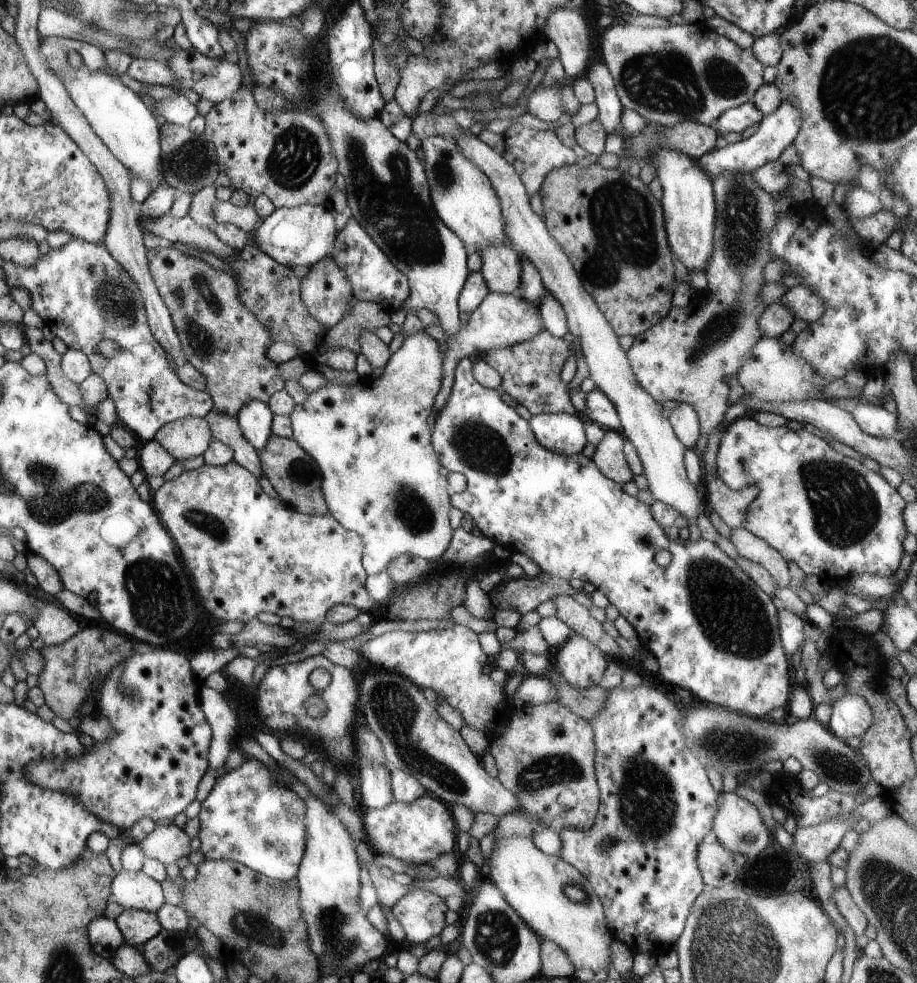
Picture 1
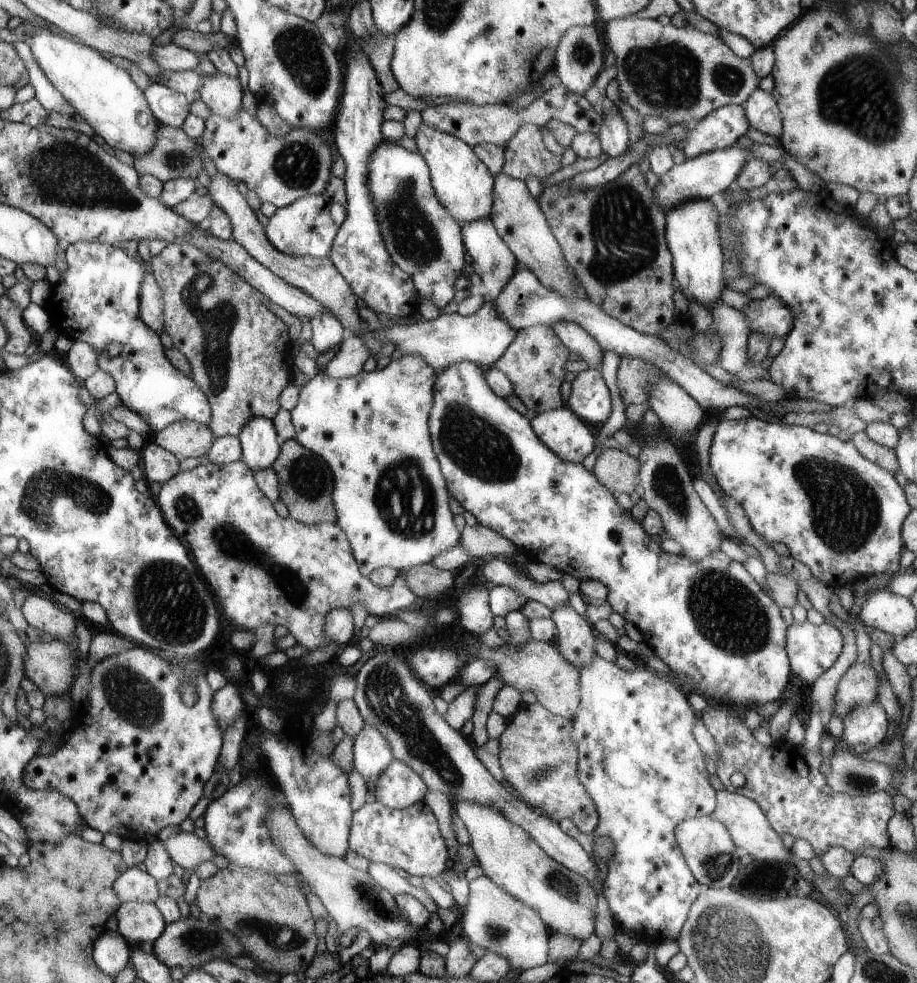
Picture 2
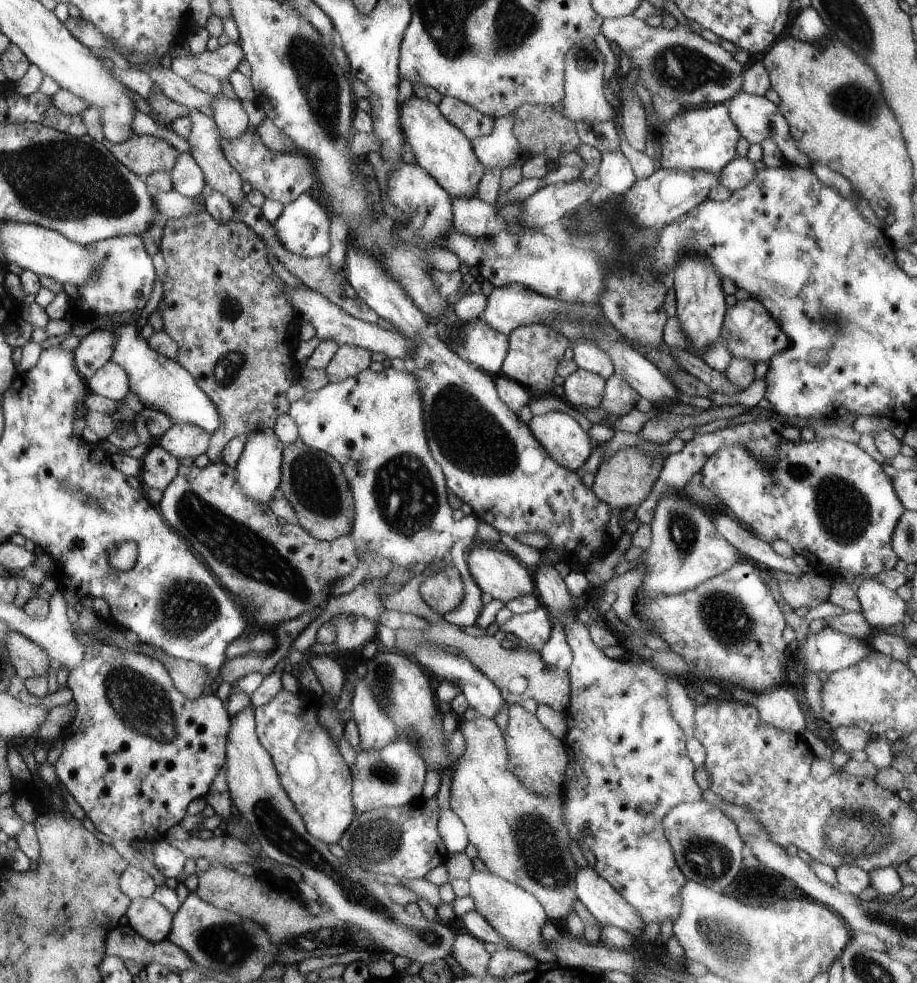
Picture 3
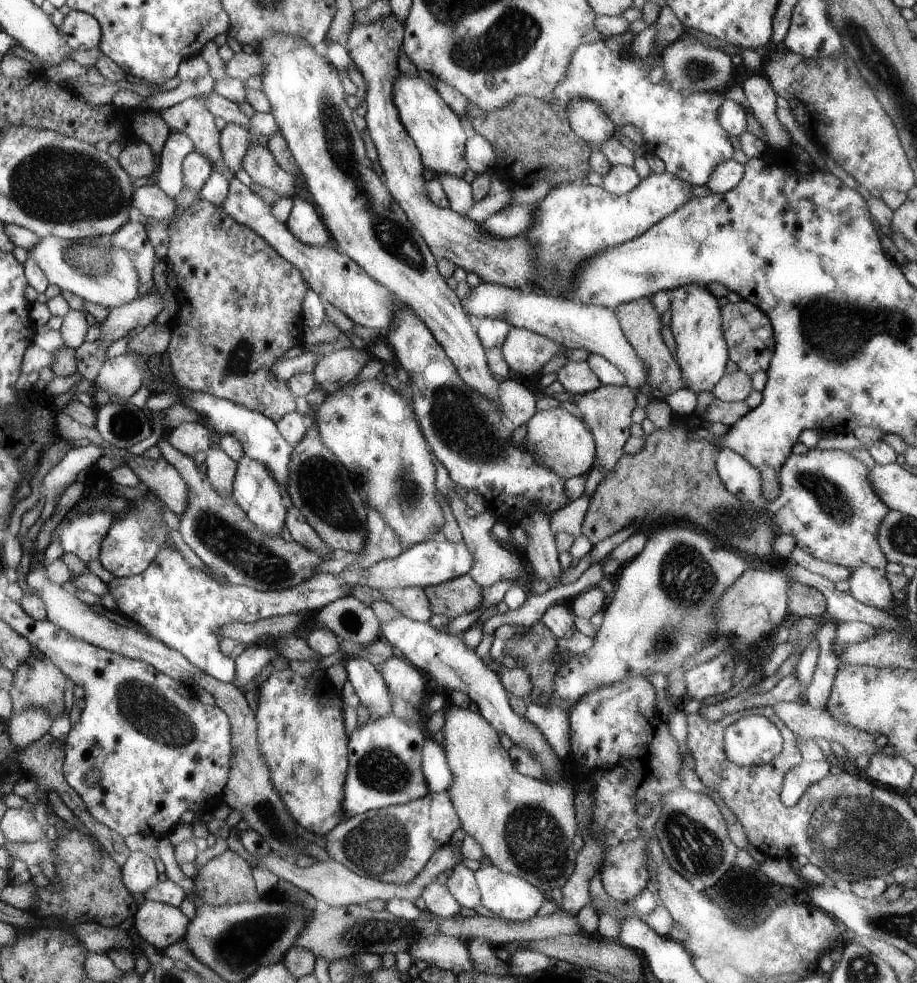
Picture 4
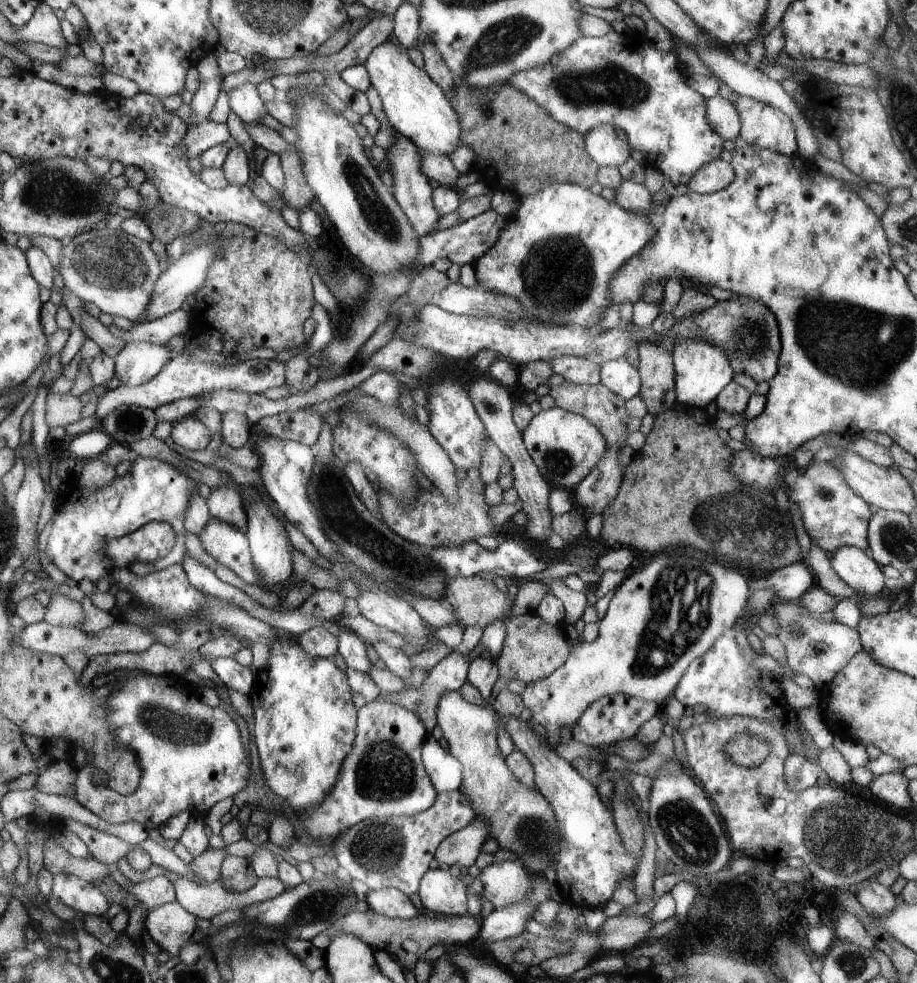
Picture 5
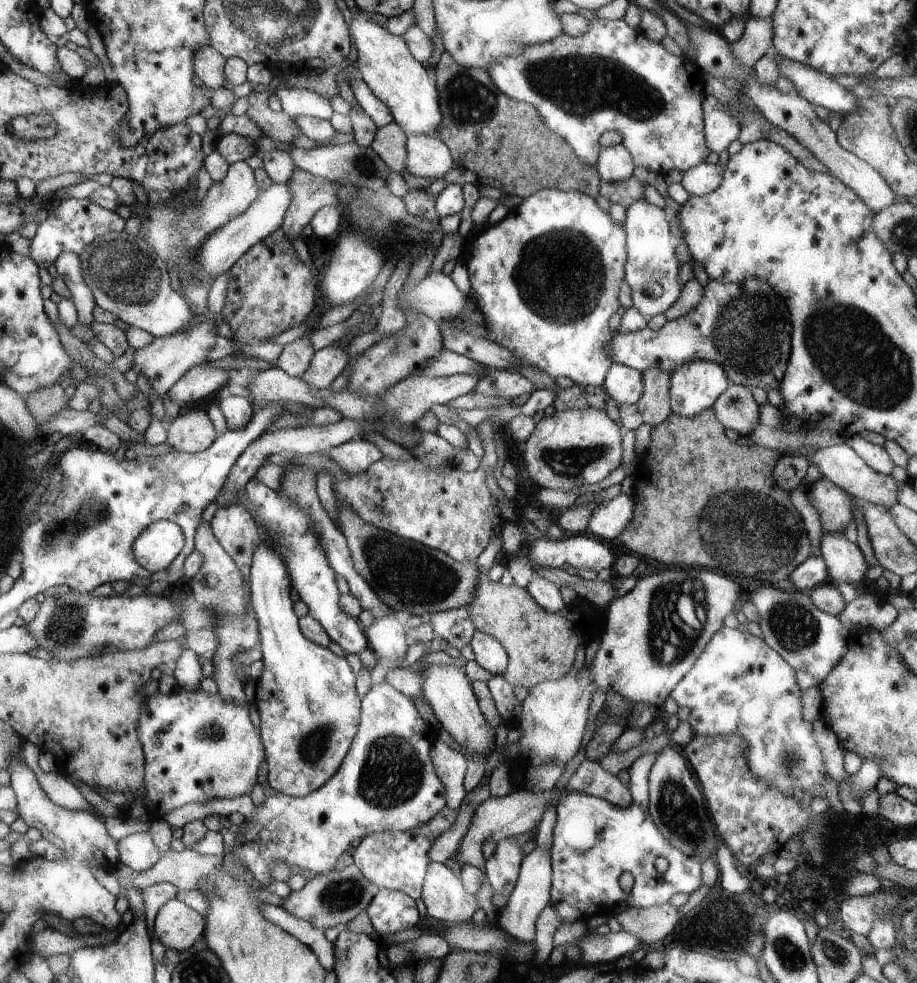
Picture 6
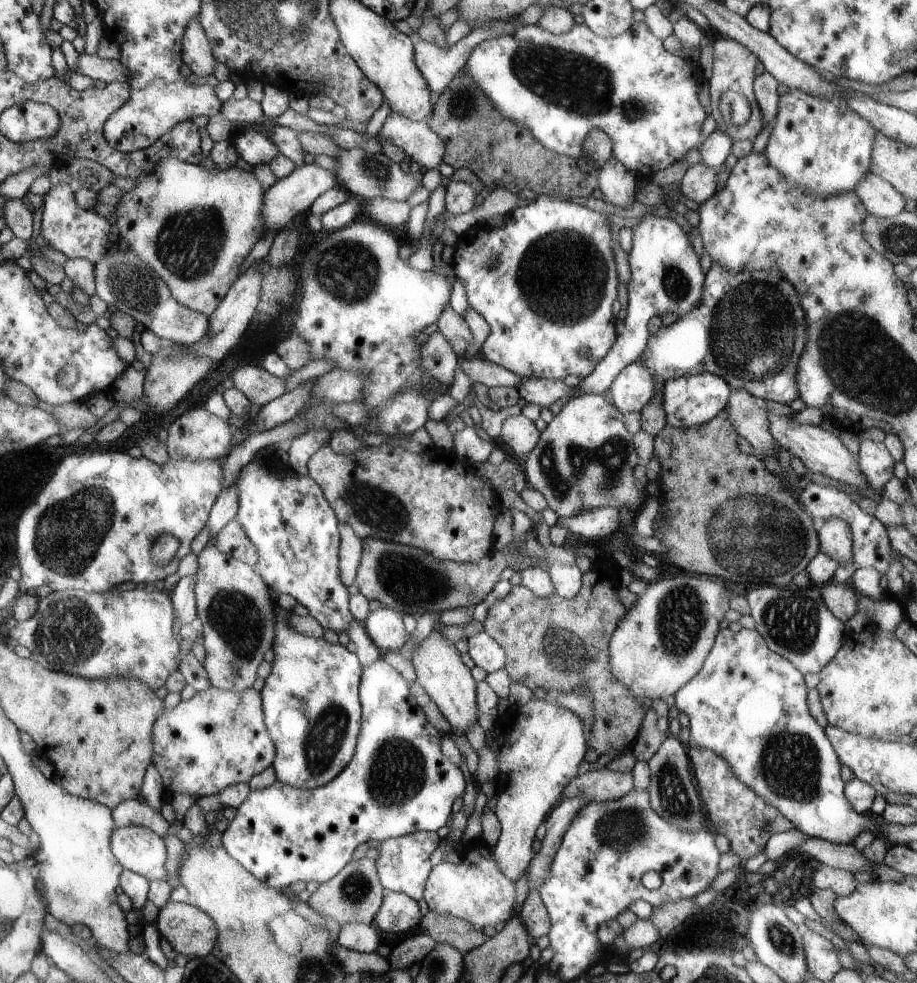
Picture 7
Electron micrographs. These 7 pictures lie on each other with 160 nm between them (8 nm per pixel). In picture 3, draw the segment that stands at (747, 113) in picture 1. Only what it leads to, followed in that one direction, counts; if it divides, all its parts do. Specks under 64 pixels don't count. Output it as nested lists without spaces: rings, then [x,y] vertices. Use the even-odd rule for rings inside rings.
[[[728,103],[717,105],[707,105],[689,109],[682,108],[672,121],[668,123],[659,122],[658,116],[653,110],[653,114],[648,117],[648,130],[655,134],[660,140],[664,155],[661,161],[662,169],[694,170],[700,169],[705,171],[714,171],[720,173],[721,170],[736,156],[736,144],[740,140],[740,131],[730,118]]]

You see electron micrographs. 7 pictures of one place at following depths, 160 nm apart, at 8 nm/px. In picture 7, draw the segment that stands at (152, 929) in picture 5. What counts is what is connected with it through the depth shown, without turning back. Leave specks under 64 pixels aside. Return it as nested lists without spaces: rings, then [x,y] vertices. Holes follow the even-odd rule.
[[[168,902],[159,910],[156,927],[176,953],[204,958],[217,945],[217,924],[192,903]]]

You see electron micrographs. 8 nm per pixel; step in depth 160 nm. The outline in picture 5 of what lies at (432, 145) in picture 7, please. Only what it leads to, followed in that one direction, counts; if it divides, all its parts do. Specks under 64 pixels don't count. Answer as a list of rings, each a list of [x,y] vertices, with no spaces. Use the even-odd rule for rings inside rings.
[[[421,150],[421,166],[432,186],[440,185],[459,191],[457,184],[461,174],[448,155],[424,153]]]

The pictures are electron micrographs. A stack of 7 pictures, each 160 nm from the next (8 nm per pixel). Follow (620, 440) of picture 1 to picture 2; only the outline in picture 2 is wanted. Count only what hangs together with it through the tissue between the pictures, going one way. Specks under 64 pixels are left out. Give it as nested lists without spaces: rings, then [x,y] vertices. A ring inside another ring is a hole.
[[[604,449],[597,457],[593,473],[613,493],[630,495],[640,489],[639,460],[621,449]]]

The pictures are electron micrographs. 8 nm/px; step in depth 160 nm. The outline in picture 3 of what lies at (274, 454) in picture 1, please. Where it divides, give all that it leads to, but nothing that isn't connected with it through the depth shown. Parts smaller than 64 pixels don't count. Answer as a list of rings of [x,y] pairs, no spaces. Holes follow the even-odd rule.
[[[298,439],[292,445],[285,446],[281,473],[280,490],[283,498],[292,505],[298,525],[314,537],[328,542],[349,534],[356,506],[337,459],[306,446]]]

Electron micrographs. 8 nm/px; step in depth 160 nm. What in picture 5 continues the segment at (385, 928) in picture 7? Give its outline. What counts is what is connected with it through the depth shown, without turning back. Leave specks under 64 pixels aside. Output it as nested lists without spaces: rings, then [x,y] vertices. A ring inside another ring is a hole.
[[[396,889],[369,890],[365,900],[374,912],[390,918],[406,920],[414,918],[420,912],[407,894]]]

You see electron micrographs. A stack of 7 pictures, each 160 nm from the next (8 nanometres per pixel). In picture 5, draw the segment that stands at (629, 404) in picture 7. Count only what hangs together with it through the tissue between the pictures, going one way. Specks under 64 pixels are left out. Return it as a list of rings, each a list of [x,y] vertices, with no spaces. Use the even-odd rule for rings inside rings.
[[[626,357],[603,362],[600,365],[601,383],[614,394],[631,399],[639,394],[641,376],[637,368],[630,365]]]

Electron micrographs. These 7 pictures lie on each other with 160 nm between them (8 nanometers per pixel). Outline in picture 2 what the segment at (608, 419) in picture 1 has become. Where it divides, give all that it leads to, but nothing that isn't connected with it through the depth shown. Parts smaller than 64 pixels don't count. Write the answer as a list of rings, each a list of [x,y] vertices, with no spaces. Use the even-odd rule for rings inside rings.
[[[590,366],[571,383],[570,410],[593,428],[603,425],[610,418],[613,404],[600,369]]]

